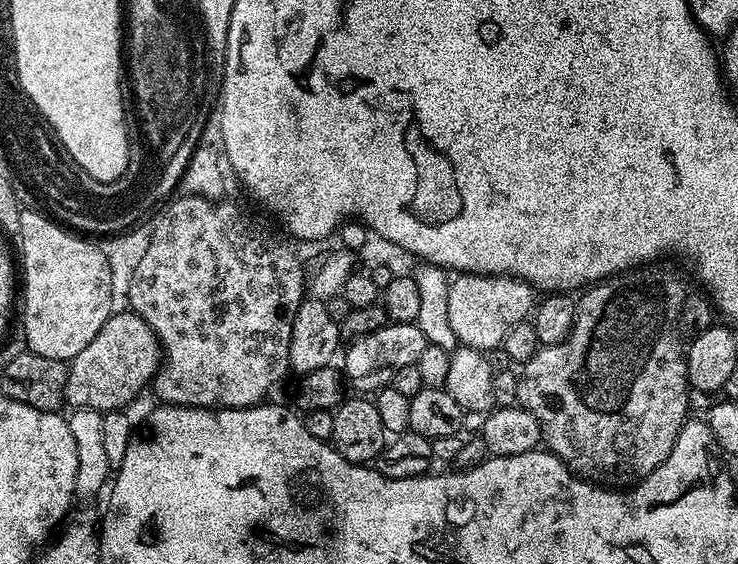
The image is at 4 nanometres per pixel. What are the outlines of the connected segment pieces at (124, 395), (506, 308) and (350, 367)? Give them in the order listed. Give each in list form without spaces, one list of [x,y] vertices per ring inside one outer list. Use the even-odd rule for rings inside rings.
[[[131,310],[113,311],[94,342],[67,365],[64,399],[72,408],[93,408],[103,413],[127,409],[127,404],[151,385],[161,359],[162,349],[154,330],[142,322],[140,315]]]
[[[465,272],[451,277],[448,286],[447,317],[457,345],[487,354],[491,348],[501,347],[514,326],[531,317],[538,292],[517,276],[480,276]]]
[[[389,322],[384,325],[382,330],[374,330],[374,334],[366,334],[362,338],[353,340],[343,349],[343,379],[349,389],[357,388],[360,391],[357,393],[375,393],[377,390],[391,385],[392,374],[402,370],[402,366],[419,364],[422,358],[422,350],[426,350],[428,343],[427,338],[423,336],[422,330],[415,322],[410,324]]]

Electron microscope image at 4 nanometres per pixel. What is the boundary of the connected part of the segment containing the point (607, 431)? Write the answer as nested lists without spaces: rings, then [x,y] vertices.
[[[653,262],[647,266],[632,269],[631,272],[622,272],[619,276],[609,276],[608,279],[599,281],[583,293],[584,297],[576,300],[576,313],[574,326],[570,334],[557,344],[545,344],[536,349],[530,359],[522,364],[518,375],[518,404],[537,419],[542,434],[542,444],[547,451],[557,456],[573,474],[591,480],[593,484],[607,486],[613,490],[624,490],[635,486],[644,480],[658,466],[670,458],[670,450],[674,450],[674,442],[678,438],[680,428],[685,420],[689,419],[688,392],[688,357],[686,355],[685,341],[680,341],[682,329],[680,326],[680,311],[683,302],[690,295],[689,289],[684,289],[684,280],[672,268],[659,268],[659,263]]]

